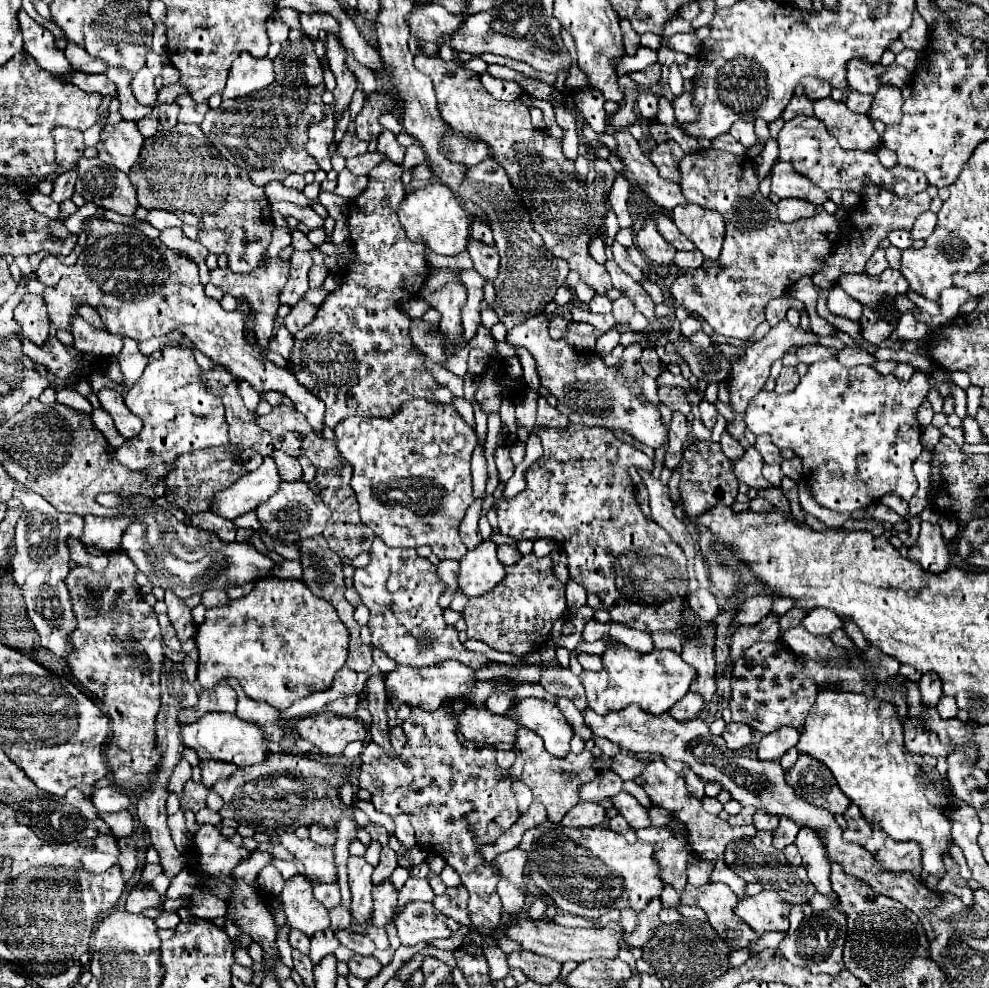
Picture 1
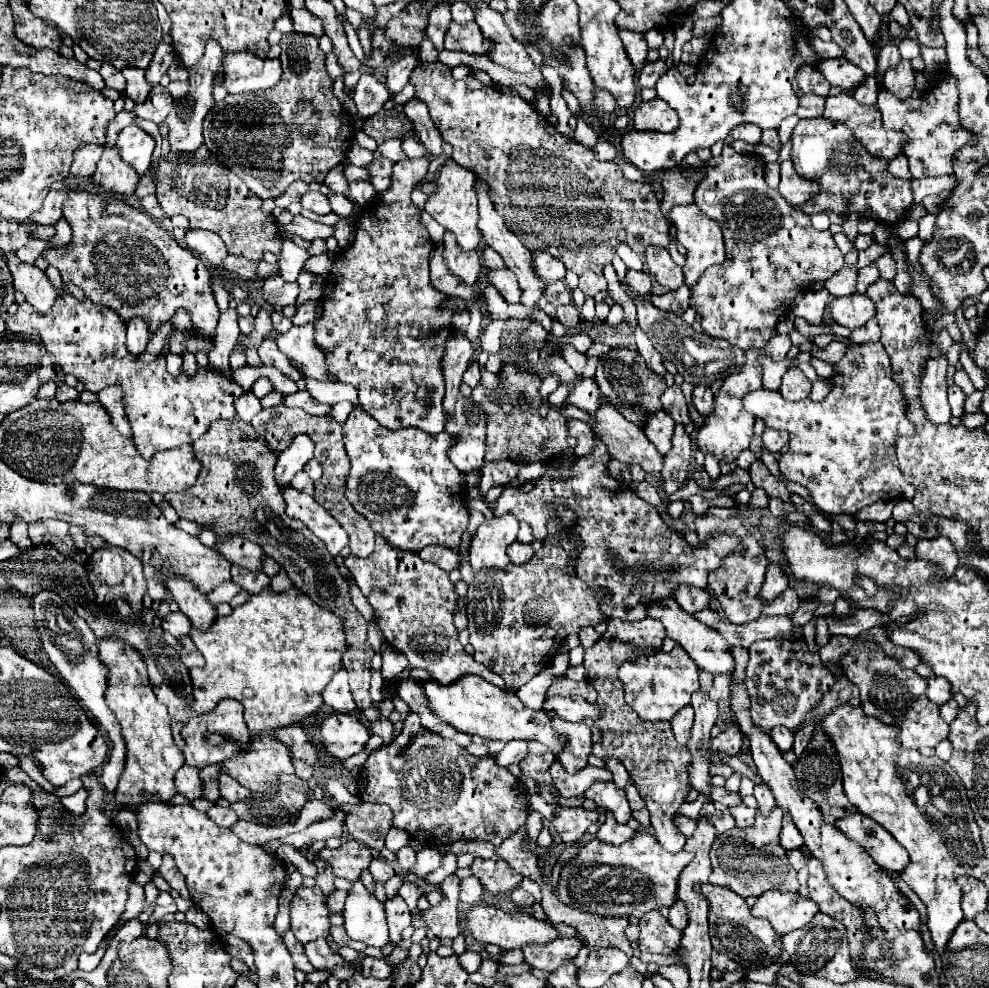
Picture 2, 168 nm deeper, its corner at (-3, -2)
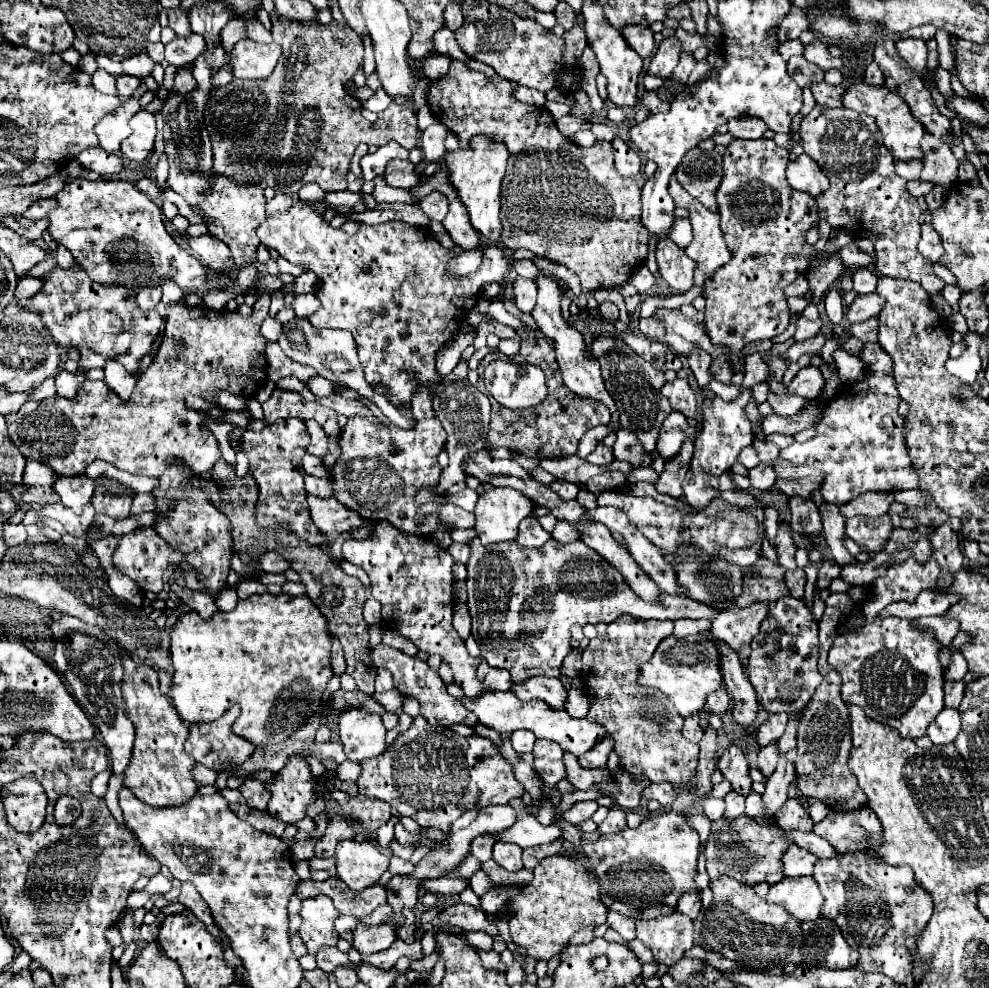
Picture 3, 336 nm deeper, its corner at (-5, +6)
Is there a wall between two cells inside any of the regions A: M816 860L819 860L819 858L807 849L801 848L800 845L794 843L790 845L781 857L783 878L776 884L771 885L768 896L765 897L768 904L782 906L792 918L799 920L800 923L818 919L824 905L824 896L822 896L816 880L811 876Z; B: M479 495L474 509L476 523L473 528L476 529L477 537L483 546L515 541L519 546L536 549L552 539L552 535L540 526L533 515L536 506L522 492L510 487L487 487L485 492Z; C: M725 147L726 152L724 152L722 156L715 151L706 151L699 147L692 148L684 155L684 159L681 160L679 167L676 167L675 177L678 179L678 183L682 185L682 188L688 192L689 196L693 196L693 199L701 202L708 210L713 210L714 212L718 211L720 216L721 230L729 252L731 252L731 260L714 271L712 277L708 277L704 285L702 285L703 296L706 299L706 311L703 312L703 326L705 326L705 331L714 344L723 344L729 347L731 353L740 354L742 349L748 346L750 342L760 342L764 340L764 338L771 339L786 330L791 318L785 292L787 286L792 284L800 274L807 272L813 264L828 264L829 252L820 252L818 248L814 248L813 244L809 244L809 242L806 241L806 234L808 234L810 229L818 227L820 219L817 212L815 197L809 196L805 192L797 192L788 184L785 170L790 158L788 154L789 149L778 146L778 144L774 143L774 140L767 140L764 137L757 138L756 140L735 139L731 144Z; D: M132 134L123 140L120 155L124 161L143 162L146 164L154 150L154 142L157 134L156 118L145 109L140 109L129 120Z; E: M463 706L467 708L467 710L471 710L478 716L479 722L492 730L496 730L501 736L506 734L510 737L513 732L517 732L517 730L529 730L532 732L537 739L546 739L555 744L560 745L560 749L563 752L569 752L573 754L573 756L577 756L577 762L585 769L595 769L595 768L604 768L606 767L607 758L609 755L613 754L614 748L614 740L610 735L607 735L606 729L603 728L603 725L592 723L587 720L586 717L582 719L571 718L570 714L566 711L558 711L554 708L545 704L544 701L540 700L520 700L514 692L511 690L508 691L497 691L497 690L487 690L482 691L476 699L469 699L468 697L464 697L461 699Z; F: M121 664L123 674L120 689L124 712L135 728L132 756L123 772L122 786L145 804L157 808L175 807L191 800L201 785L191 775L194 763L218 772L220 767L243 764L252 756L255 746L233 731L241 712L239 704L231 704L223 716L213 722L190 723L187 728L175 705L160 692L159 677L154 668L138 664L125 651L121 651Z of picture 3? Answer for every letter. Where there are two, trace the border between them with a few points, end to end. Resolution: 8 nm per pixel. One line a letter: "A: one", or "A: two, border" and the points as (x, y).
A: two, border (810, 875), (796, 876), (783, 876)
B: two, border (532, 515), (529, 514), (518, 525), (515, 541)
C: two, border (722, 156), (723, 174), (719, 186), (714, 192), (717, 210)
D: one
E: two, border (607, 735), (592, 747), (577, 757)
F: two, border (189, 728), (183, 747), (195, 762)

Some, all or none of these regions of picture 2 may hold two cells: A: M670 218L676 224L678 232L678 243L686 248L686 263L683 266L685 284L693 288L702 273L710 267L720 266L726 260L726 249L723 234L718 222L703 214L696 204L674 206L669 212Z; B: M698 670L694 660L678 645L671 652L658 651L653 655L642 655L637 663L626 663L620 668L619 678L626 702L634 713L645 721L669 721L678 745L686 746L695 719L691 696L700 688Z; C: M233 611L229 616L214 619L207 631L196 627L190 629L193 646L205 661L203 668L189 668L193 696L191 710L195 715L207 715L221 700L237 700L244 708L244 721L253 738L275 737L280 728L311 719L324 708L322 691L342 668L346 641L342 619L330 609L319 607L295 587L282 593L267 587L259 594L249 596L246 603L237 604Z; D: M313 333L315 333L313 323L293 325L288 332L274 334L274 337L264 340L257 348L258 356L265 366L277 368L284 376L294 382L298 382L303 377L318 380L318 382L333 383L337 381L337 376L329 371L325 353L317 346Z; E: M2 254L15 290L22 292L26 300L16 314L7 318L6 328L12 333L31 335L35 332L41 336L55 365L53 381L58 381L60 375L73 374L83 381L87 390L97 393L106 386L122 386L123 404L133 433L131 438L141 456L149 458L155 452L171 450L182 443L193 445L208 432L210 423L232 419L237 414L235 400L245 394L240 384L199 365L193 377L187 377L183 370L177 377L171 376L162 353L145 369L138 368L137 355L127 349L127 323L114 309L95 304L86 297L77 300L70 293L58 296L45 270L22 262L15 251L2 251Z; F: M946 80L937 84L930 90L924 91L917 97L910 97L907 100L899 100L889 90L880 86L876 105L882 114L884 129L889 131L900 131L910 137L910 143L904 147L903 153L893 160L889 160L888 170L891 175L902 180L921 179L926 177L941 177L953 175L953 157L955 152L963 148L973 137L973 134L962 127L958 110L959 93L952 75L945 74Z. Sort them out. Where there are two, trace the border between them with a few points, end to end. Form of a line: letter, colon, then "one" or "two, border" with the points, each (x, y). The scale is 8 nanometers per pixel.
A: one
B: two, border (690, 705), (685, 705), (669, 721)
C: one
D: two, border (274, 337), (277, 348), (303, 376)
E: two, border (58, 296), (49, 309), (44, 312), (39, 312), (27, 301), (25, 302)
F: two, border (903, 153), (908, 166), (913, 178)

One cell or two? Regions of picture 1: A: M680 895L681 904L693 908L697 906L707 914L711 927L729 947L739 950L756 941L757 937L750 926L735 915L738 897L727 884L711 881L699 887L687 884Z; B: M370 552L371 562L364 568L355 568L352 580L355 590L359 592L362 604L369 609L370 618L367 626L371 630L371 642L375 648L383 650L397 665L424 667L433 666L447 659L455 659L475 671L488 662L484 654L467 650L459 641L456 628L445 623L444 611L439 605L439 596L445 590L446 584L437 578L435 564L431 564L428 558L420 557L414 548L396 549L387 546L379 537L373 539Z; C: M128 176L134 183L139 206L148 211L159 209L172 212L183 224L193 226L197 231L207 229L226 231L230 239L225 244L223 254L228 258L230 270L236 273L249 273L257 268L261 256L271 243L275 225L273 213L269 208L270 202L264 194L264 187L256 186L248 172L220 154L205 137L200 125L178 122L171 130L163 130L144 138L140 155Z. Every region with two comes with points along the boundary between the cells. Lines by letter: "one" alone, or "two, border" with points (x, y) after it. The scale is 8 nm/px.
A: one
B: one
C: one

